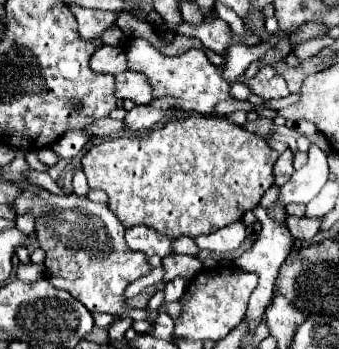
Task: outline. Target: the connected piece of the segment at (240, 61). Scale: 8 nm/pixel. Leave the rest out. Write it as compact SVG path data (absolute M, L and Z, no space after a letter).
M231 46L225 54L225 68L223 68L223 76L231 82L235 82L247 68L249 64L255 60L255 52L247 46Z

